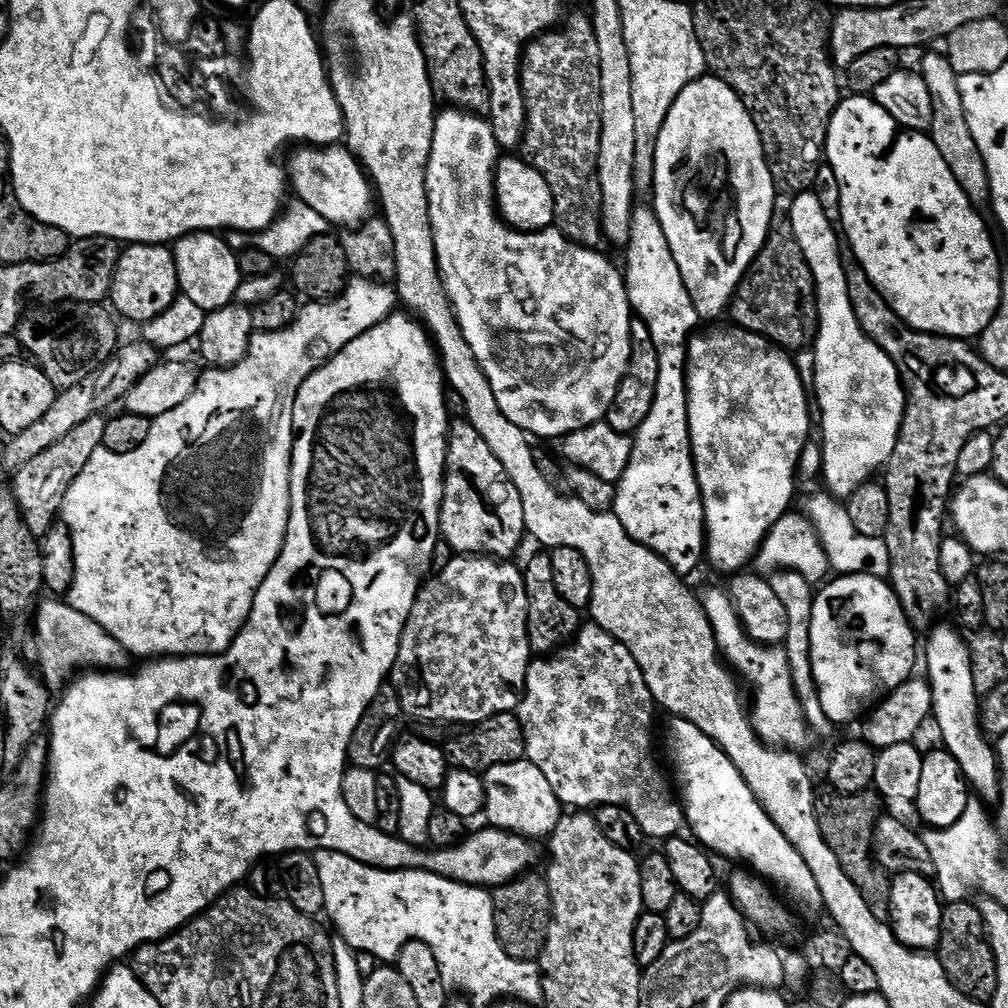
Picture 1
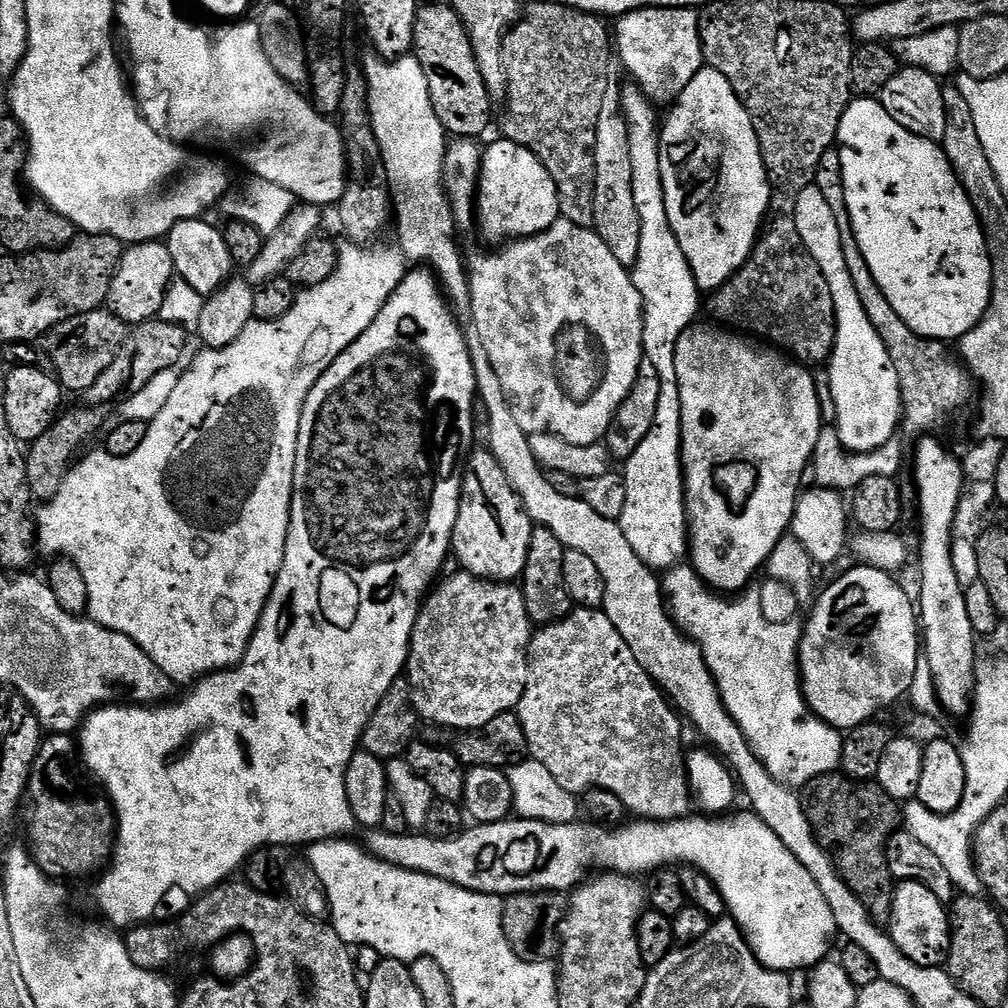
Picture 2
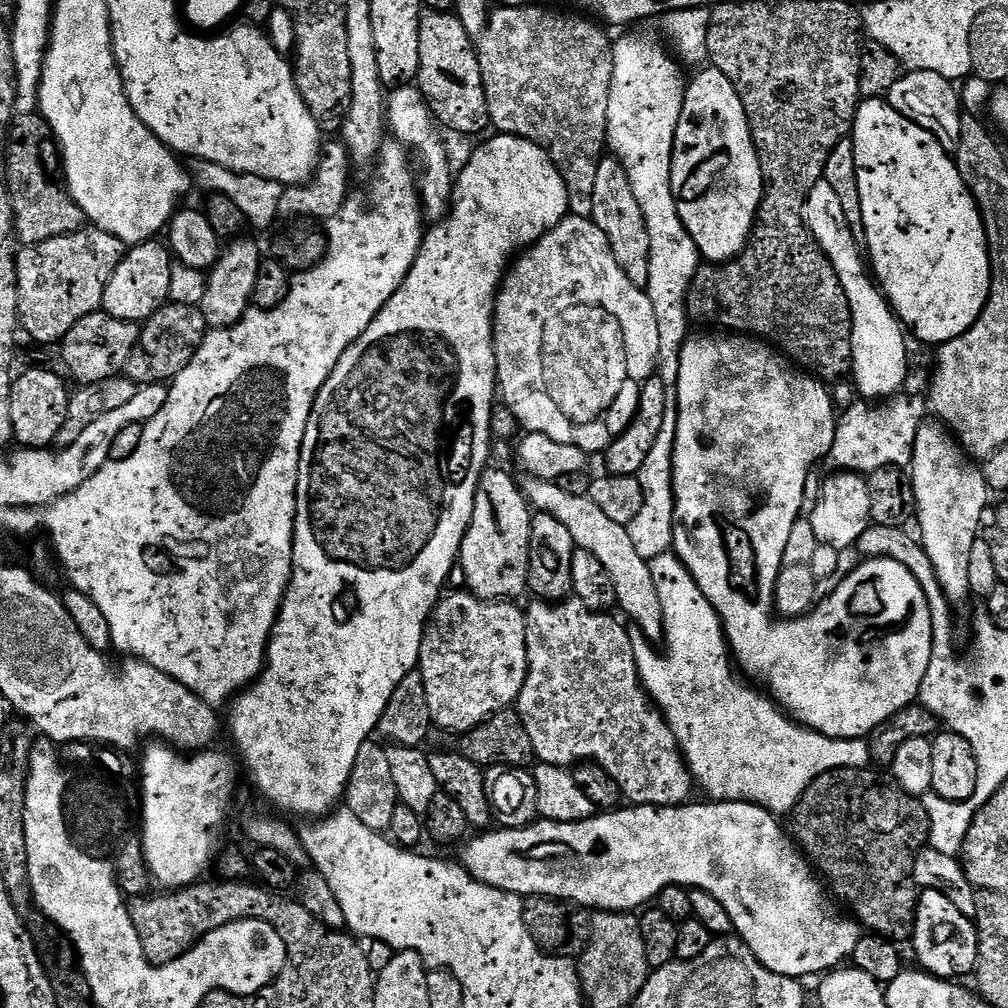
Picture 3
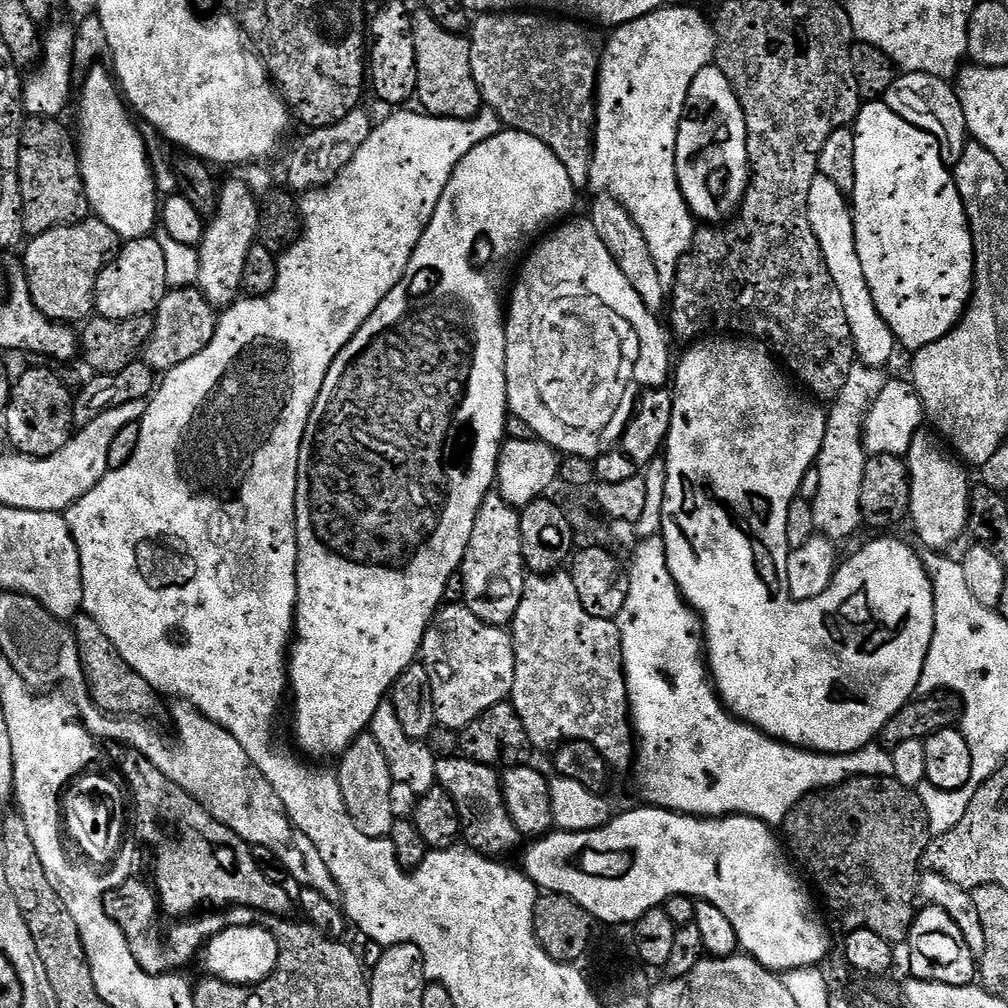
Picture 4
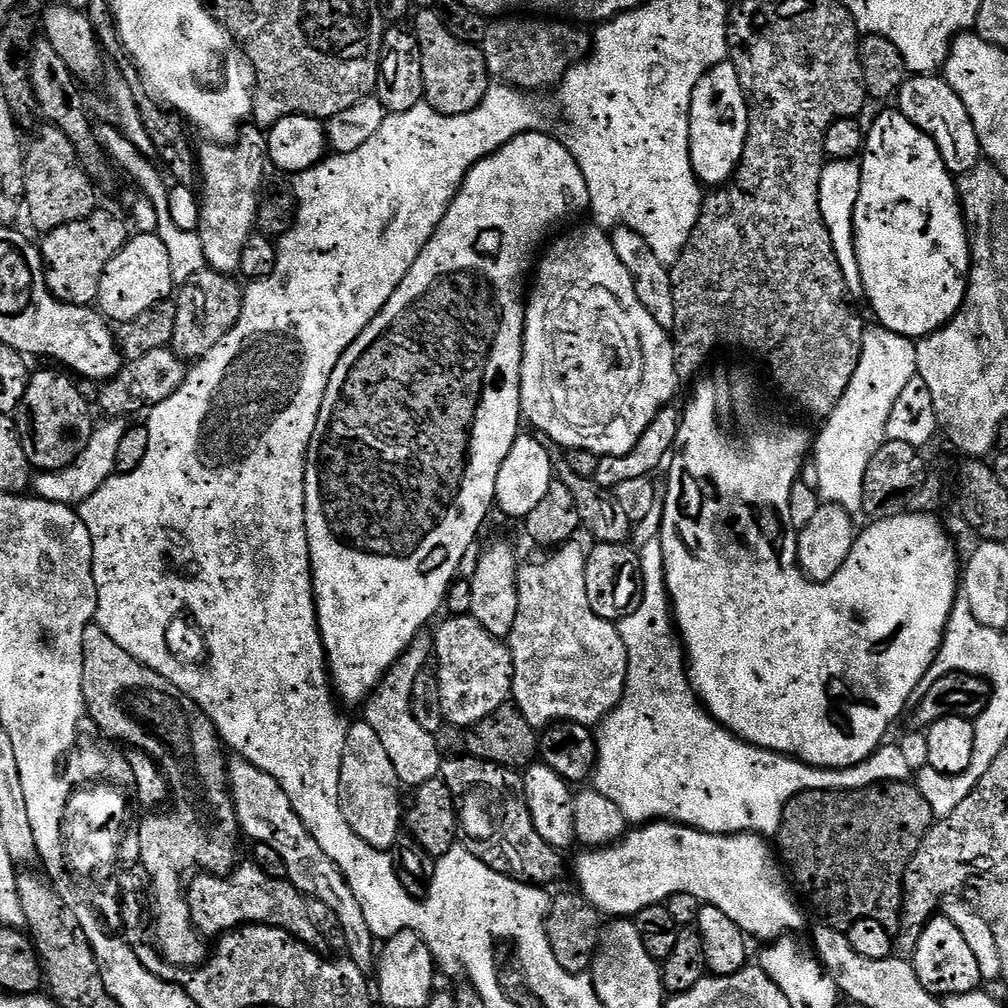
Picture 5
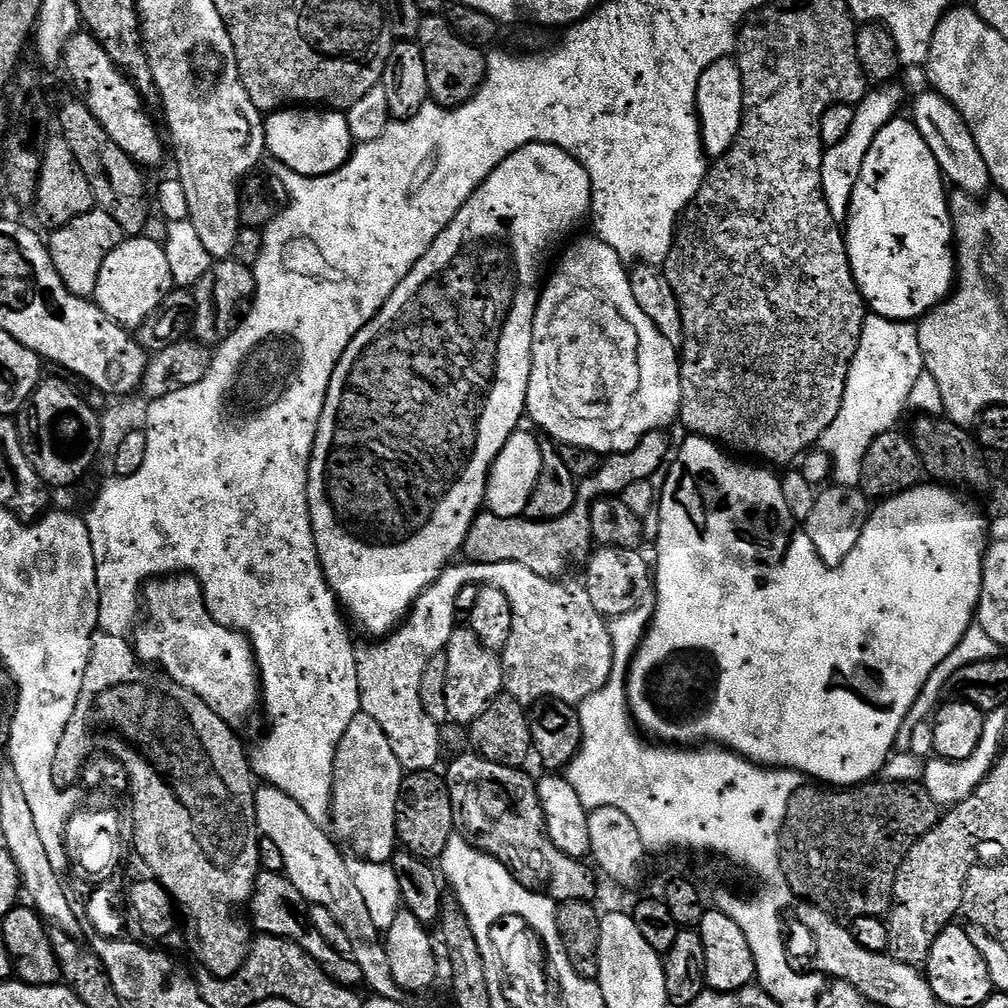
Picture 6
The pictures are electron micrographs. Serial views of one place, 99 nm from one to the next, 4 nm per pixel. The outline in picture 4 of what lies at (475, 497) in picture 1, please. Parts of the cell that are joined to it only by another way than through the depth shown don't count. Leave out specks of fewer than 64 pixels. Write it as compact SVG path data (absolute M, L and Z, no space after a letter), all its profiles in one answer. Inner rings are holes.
M490 494L482 502L476 515L474 530L466 546L462 577L464 576L463 603L482 622L511 625L514 614L518 614L518 602L522 602L526 565L522 542L521 513L503 496Z

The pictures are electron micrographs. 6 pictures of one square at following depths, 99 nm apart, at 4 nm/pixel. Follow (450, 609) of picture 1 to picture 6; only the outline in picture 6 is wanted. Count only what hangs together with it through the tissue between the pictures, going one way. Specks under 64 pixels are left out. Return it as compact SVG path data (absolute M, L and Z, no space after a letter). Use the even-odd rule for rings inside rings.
M453 627L446 654L446 710L449 721L470 726L484 713L495 696L505 691L504 665L497 653L486 650L472 632L471 627Z

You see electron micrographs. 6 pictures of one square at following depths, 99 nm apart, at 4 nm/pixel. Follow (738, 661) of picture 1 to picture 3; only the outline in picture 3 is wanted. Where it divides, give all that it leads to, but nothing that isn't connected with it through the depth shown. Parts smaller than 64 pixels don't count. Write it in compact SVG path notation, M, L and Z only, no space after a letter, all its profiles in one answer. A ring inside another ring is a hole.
M675 551L658 554L649 563L648 569L654 578L654 590L658 590L658 602L662 610L662 641L668 647L668 653L659 656L648 645L651 643L647 639L637 639L632 646L636 669L644 691L676 735L676 741L680 743L680 754L684 757L688 771L692 773L695 787L699 791L701 788L708 795L705 797L716 802L743 800L759 804L773 814L788 814L796 807L798 798L804 793L806 786L814 782L814 778L827 772L837 772L839 768L865 768L869 765L868 746L863 739L830 738L813 728L797 724L791 716L781 711L775 700L750 686L747 679L738 675L730 659L730 649L726 643L724 626L720 623L720 615L714 610L706 594L702 594L698 582L690 574L688 567L677 558Z

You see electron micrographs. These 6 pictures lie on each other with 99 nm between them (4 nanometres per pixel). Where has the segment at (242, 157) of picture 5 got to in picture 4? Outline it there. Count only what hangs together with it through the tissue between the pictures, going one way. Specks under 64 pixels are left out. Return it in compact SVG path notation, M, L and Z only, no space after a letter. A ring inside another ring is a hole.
M240 179L235 181L235 185L236 196L221 195L216 212L207 221L204 236L198 245L200 269L196 284L217 310L223 310L241 299L242 269L246 267L246 256L260 235L258 196Z

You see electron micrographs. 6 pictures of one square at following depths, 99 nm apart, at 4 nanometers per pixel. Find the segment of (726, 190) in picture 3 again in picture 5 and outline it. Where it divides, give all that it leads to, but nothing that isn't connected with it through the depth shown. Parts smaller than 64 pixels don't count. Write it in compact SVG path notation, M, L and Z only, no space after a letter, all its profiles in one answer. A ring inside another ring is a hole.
M731 62L715 64L694 86L690 102L690 162L701 185L723 186L736 174L748 133L748 100Z

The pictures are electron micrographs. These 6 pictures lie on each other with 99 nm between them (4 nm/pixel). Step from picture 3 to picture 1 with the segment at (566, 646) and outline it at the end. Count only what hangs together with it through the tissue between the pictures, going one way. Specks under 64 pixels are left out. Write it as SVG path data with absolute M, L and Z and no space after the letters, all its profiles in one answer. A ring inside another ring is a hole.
M595 626L581 627L574 639L565 644L559 652L533 659L528 665L524 695L518 709L520 725L524 728L526 738L526 758L534 766L538 766L542 774L546 774L546 780L550 782L550 786L554 786L554 792L558 794L561 805L572 810L595 810L604 804L622 806L630 810L630 814L634 814L634 819L637 820L638 826L642 826L645 837L648 837L651 832L669 832L673 837L685 831L684 806L674 791L673 781L669 777L669 781L664 777L664 772L660 769L659 762L656 761L656 744L652 741L652 723L656 720L656 712L658 713L657 702L650 694L650 686L646 686L646 678L642 678L642 670L638 662L634 662L634 654L630 654L630 650L626 650L626 646L622 646L622 642L618 642L606 630Z

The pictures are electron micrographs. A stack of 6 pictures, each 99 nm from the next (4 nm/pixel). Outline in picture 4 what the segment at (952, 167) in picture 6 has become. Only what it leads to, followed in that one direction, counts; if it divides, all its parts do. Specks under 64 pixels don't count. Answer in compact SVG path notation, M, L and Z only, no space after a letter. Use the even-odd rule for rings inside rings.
M906 72L897 75L896 81L890 86L886 102L890 110L894 110L894 114L926 130L939 142L940 154L944 157L945 164L955 166L964 157L965 147L970 140L968 123L955 87L949 81L921 72Z

